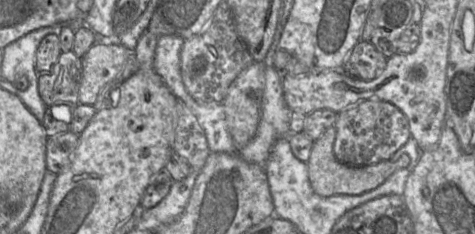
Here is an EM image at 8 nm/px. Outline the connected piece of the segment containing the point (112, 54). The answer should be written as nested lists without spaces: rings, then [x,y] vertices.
[[[94,43],[82,57],[82,74],[78,101],[93,105],[102,88],[122,71],[128,49],[122,44]]]

